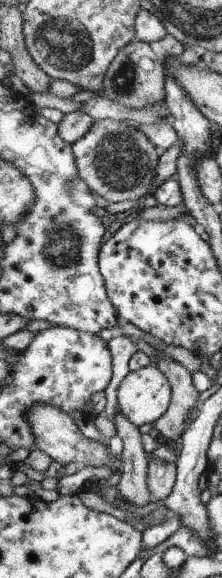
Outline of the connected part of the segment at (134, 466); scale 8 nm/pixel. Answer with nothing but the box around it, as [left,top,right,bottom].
[115,412,150,507]

